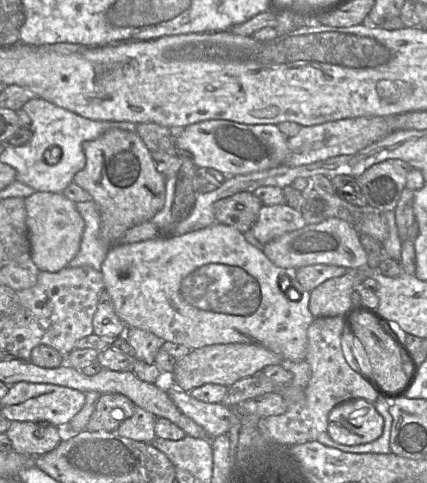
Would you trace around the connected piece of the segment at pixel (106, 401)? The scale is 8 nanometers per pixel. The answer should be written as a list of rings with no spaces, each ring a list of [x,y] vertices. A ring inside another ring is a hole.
[[[102,393],[88,421],[88,431],[116,431],[129,419],[136,405],[125,395],[119,393]]]

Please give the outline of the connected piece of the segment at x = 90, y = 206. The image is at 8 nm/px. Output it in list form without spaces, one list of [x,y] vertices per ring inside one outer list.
[[[90,200],[76,203],[76,208],[85,222],[85,229],[77,255],[69,267],[90,266],[101,271],[102,263],[111,247],[100,239],[100,212],[97,204]]]

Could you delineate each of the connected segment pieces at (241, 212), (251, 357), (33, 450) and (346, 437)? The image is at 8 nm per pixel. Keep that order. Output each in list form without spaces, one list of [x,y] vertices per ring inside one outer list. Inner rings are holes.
[[[238,192],[220,199],[213,205],[216,222],[228,225],[245,233],[256,223],[261,200],[252,192]]]
[[[230,343],[191,349],[183,358],[176,360],[173,370],[174,386],[190,392],[204,384],[219,384],[229,387],[242,378],[261,372],[268,365],[283,363],[284,359],[258,344]]]
[[[12,421],[6,434],[13,451],[37,457],[52,451],[62,440],[77,432],[72,431],[69,424],[54,426],[49,422]]]
[[[350,399],[328,414],[327,432],[339,444],[355,446],[378,439],[383,433],[383,417],[372,402]]]

